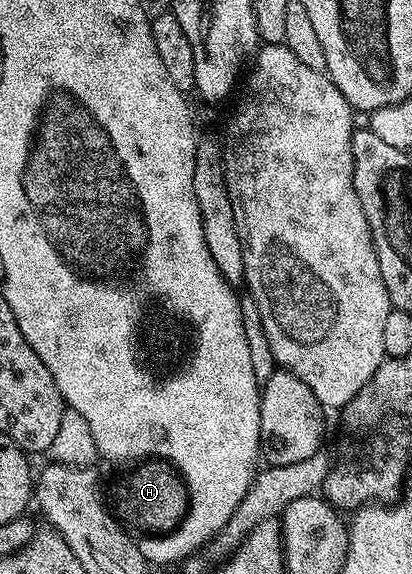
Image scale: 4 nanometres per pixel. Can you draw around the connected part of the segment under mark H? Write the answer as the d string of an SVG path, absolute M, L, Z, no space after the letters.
M143 461L140 462L133 471L129 472L115 487L113 491L113 503L111 499L111 507L114 512L114 515L116 515L118 522L123 524L124 526L127 526L130 530L136 531L135 529L139 531L145 531L141 532L147 535L162 535L162 534L169 534L170 532L176 530L176 527L178 524L182 522L182 520L185 517L186 512L188 511L188 505L189 505L189 492L186 489L185 480L182 479L181 475L178 474L176 471L176 468L173 467L172 464L164 462L164 461Z

